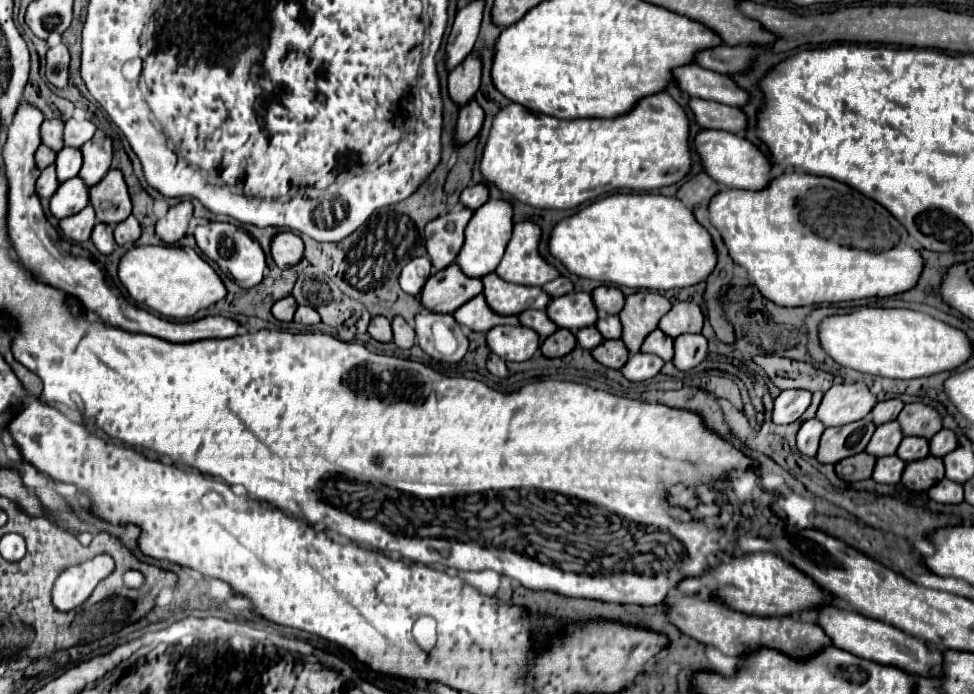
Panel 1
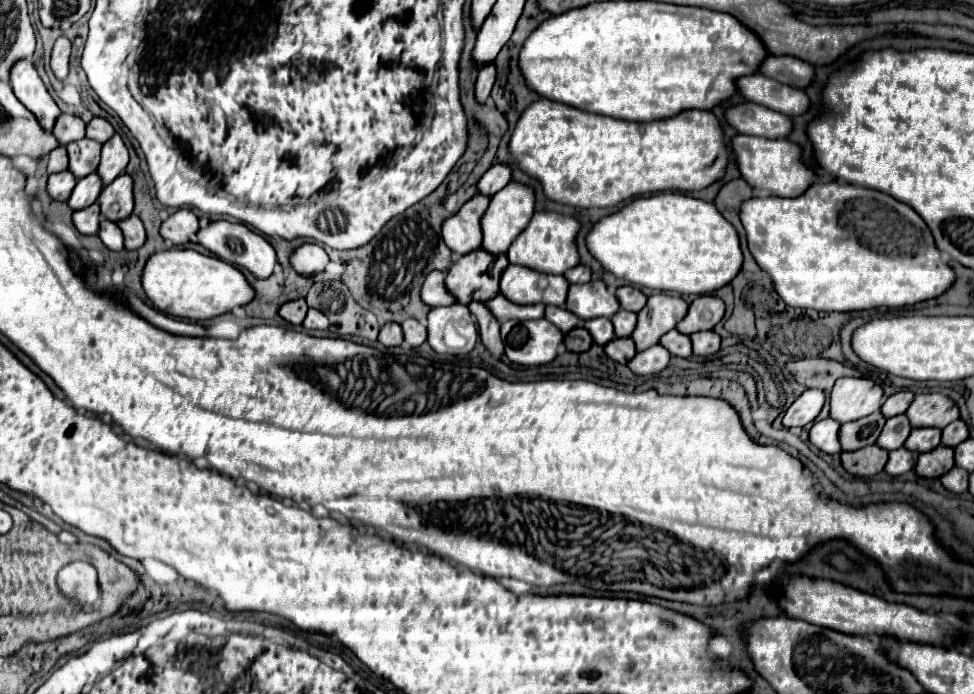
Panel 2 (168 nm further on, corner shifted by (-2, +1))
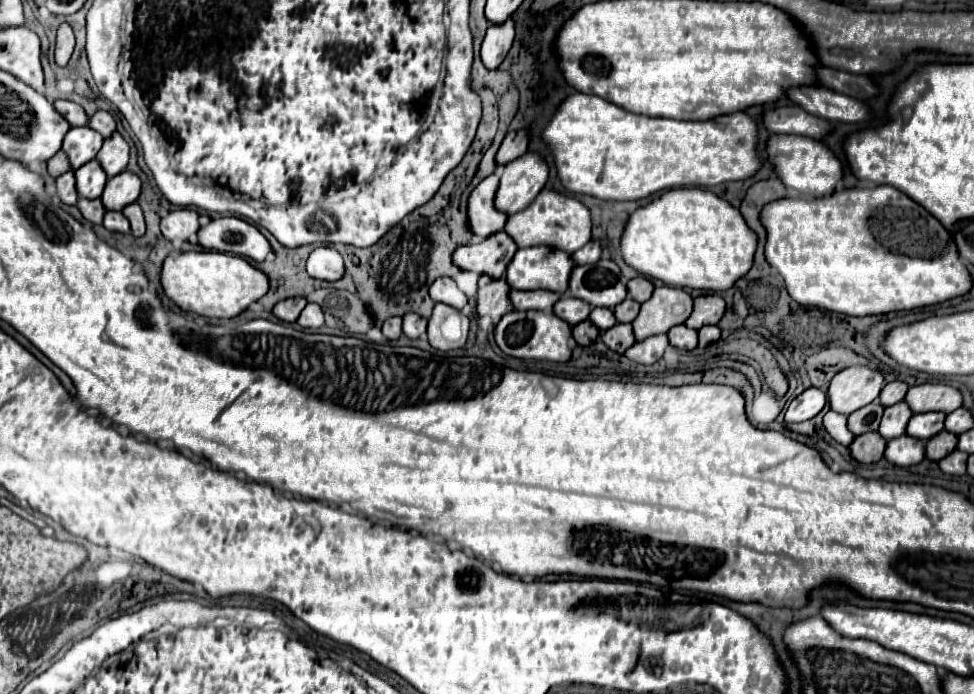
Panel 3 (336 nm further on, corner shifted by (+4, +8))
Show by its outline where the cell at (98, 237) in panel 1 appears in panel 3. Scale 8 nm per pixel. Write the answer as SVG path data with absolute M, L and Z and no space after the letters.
M106 211L102 225L104 225L108 231L112 231L112 233L122 233L122 235L126 235L126 233L130 231L130 225L128 225L126 217L124 217L122 213L118 213L118 211Z

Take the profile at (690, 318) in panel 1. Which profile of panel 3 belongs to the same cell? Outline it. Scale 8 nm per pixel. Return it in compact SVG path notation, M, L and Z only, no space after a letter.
M700 295L694 299L694 309L684 325L690 329L700 329L704 325L716 325L720 317L724 315L724 309L726 309L726 303L722 297Z

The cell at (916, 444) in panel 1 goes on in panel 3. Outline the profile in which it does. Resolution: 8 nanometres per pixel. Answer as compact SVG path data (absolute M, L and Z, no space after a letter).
M922 413L922 415L912 415L906 427L906 435L914 439L928 441L934 435L938 435L944 429L944 413Z

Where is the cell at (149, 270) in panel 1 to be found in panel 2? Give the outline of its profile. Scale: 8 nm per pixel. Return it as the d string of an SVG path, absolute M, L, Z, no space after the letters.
M180 248L152 254L142 274L142 286L160 312L188 320L210 320L250 304L256 296L254 288L236 266L222 262L216 256Z

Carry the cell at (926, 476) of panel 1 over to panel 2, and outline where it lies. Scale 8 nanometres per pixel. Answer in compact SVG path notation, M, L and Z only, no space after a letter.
M938 446L936 450L918 456L916 472L924 478L940 478L948 470L952 470L952 466L954 466L954 448Z

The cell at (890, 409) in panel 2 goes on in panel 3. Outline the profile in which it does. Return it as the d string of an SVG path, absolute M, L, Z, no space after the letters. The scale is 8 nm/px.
M892 381L892 383L888 383L888 385L880 391L880 403L882 403L884 407L896 405L896 403L904 401L906 391L908 391L908 385L906 385L904 381Z

